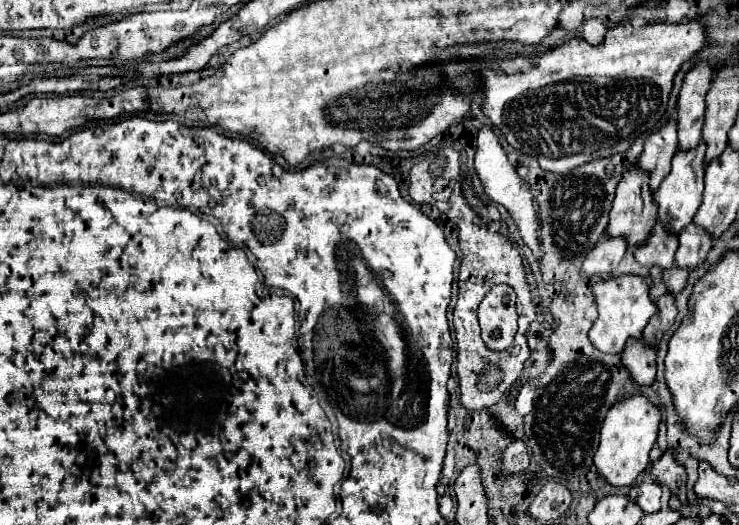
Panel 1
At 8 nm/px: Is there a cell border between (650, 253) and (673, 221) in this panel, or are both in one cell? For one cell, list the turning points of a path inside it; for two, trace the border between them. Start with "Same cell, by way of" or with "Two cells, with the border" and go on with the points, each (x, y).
Two cells, with the border (657, 222), (661, 223), (662, 229), (665, 230), (666, 233), (670, 235), (670, 237), (677, 237)

